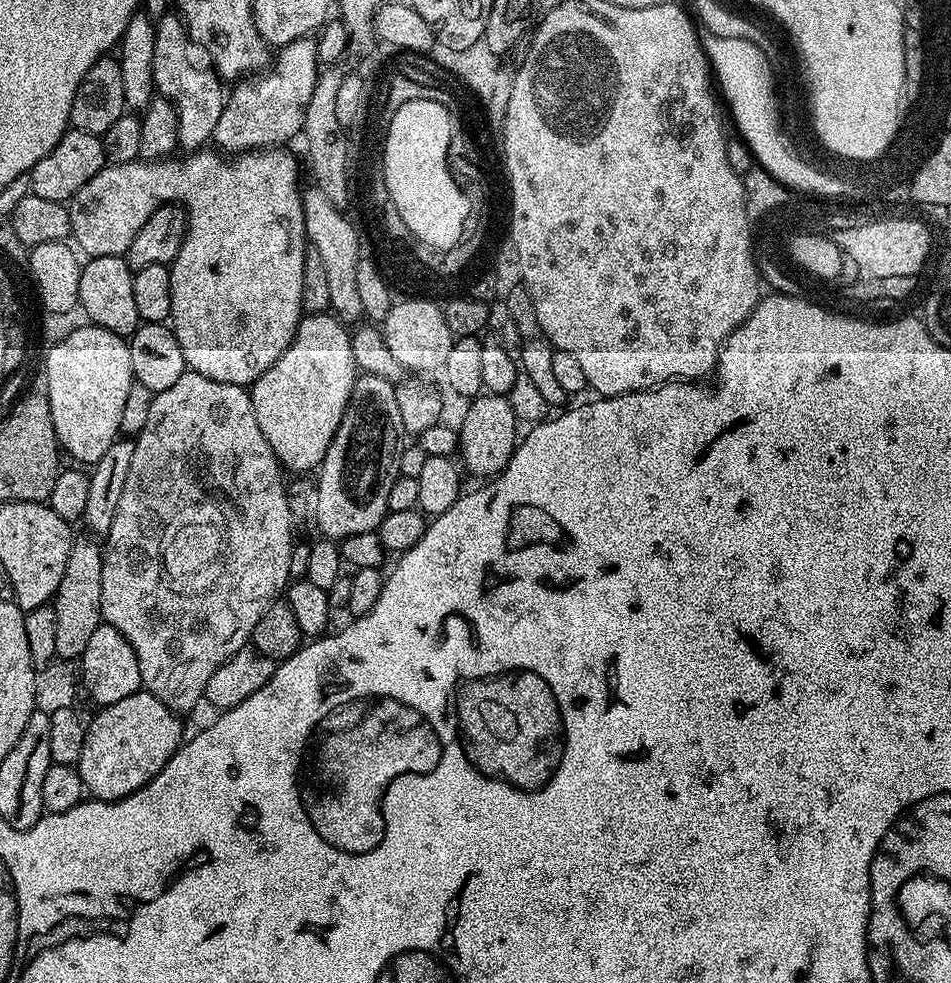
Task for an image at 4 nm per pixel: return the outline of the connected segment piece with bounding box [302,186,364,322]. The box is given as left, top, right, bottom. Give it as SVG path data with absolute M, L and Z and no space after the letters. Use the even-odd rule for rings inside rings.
M319 186L305 187L302 192L304 201L304 235L307 243L318 250L318 258L326 270L326 283L330 289L331 311L341 321L361 319L364 316L362 301L358 299L358 262L362 258L362 240L352 235L357 225L332 205L333 197L323 192Z

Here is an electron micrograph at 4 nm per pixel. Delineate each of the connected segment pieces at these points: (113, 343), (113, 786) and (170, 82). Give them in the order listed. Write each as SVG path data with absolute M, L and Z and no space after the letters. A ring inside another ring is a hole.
M87 322L81 323L52 345L53 348L44 360L42 372L49 378L47 398L50 402L50 414L54 418L56 439L67 455L69 452L74 459L81 460L76 462L85 464L84 466L97 464L102 454L106 454L106 450L110 450L112 443L121 435L122 409L126 402L126 393L134 383L128 340L110 330L100 328L97 324Z
M143 690L99 711L93 720L87 721L78 767L87 795L111 802L146 787L164 771L166 762L182 743L181 717L154 698L154 694Z
M179 15L163 16L155 21L155 26L154 82L157 93L167 98L176 111L179 147L184 150L203 149L212 140L226 101L226 92L220 89L222 81L210 67L200 45L188 39L188 30Z

